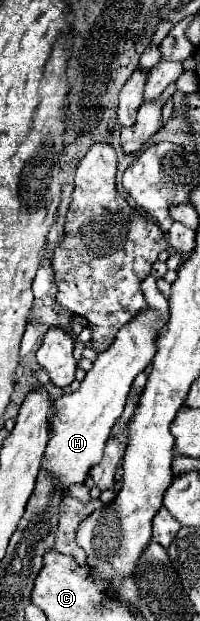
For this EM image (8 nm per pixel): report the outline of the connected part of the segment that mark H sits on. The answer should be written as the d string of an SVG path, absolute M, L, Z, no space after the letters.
M146 308L134 320L120 328L112 346L98 354L92 368L86 372L80 388L54 402L54 414L50 420L50 440L42 468L54 474L54 484L68 488L82 484L88 476L90 466L98 464L104 454L104 444L110 436L114 420L122 414L130 386L154 358L156 340L166 330L160 310Z

